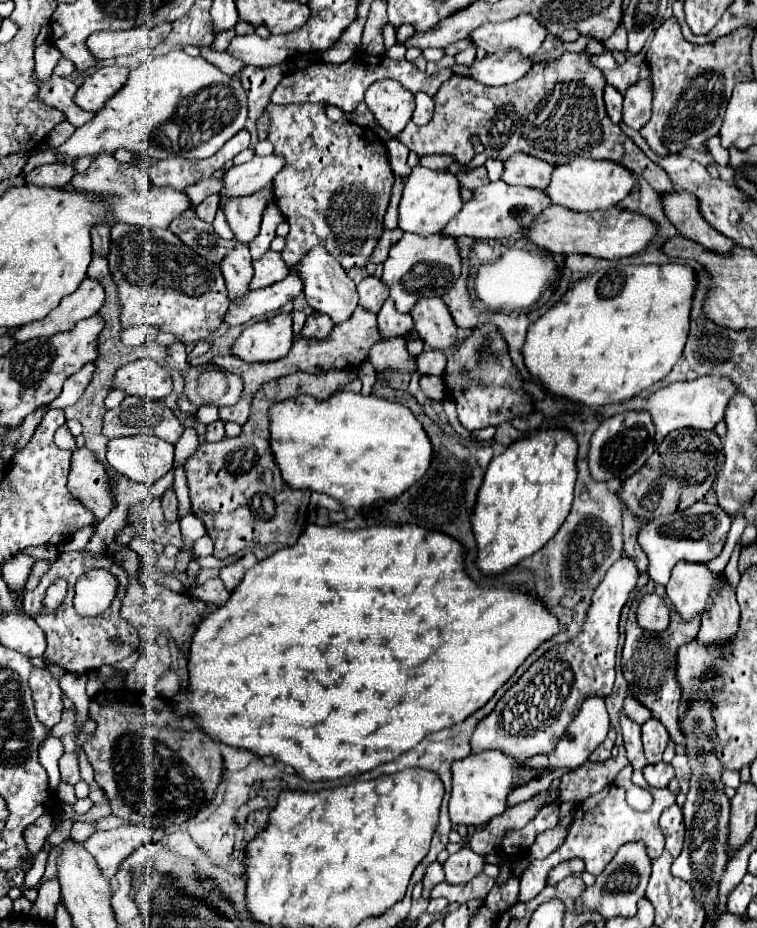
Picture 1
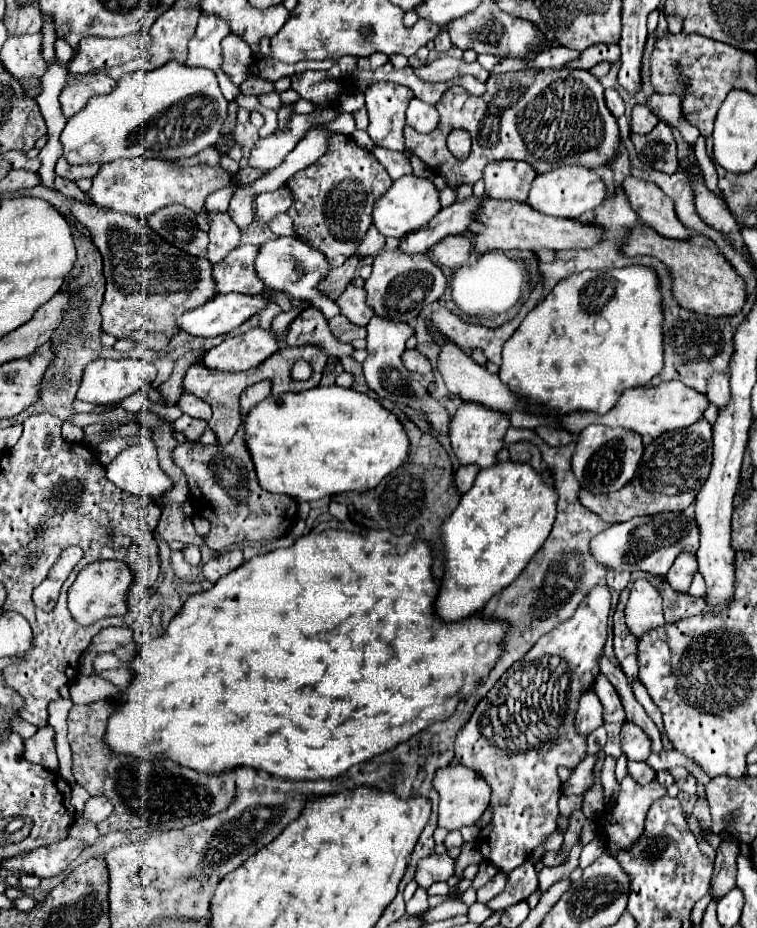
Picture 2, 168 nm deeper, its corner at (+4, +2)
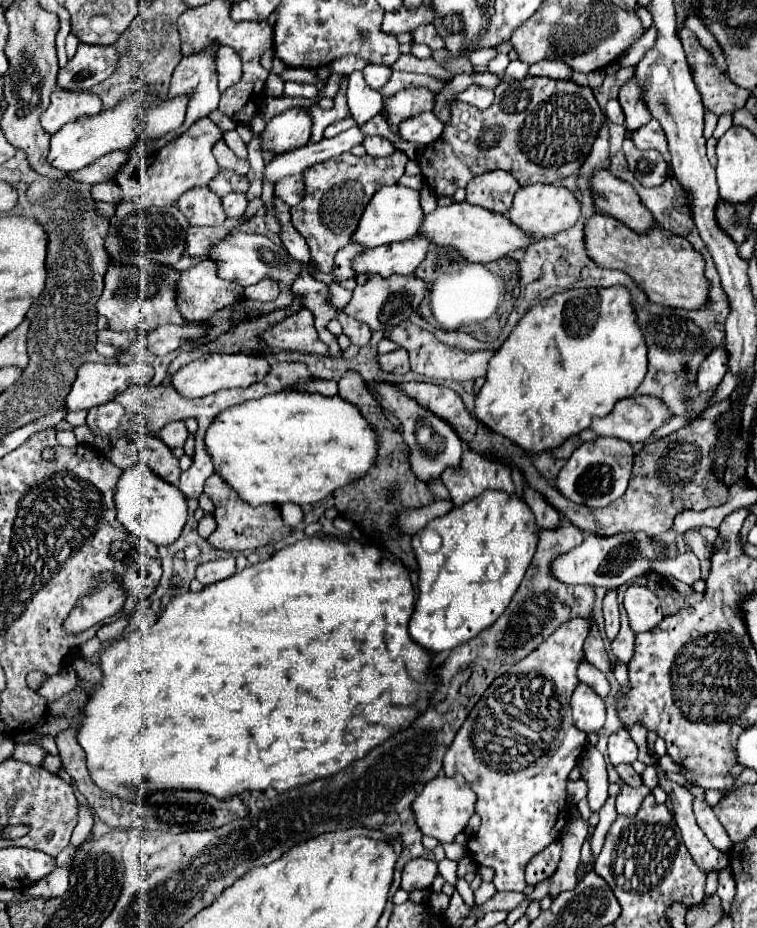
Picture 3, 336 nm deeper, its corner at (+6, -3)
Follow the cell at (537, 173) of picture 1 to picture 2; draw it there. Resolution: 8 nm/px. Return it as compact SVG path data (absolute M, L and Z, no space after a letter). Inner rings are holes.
M493 161L485 167L485 191L495 199L525 201L537 171L525 161Z

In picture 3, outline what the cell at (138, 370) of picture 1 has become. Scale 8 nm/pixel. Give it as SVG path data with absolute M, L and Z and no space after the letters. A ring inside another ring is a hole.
M87 362L77 370L77 378L65 396L69 410L89 410L113 400L131 384L147 384L151 374L139 364L95 364Z

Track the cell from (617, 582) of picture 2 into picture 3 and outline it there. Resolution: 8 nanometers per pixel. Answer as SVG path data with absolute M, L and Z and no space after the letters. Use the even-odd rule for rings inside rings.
M609 590L603 600L603 614L605 614L605 634L611 642L619 632L619 608L617 608L617 592Z

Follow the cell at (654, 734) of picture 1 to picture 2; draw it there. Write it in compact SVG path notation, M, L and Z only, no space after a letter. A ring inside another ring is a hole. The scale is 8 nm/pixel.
M627 721L621 729L621 749L629 761L647 761L651 755L651 739L641 727Z

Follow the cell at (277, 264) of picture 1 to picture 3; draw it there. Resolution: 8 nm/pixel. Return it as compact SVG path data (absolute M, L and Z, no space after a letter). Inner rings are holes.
M209 258L189 266L187 270L181 270L181 276L179 276L175 286L177 286L177 306L179 306L179 312L181 312L183 320L187 320L187 322L205 320L213 312L217 312L221 308L227 308L227 306L235 306L243 298L243 288L235 286L231 282L223 282L215 274L215 264Z

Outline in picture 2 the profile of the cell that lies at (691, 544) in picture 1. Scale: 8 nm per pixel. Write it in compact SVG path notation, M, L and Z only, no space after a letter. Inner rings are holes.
M657 513L645 517L633 517L625 523L615 523L607 527L593 539L593 555L605 567L613 569L629 569L629 571L647 571L657 577L665 577L675 557L683 551L697 553L699 549L699 525L695 517L685 513Z

